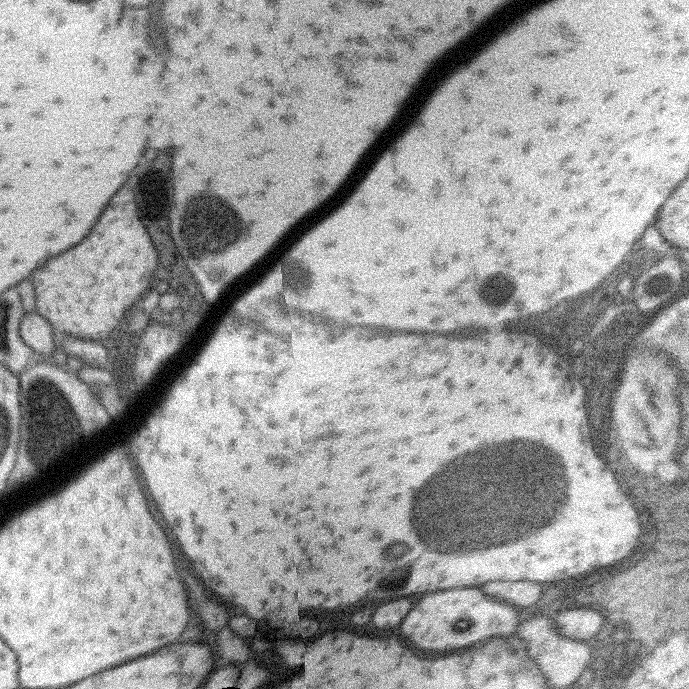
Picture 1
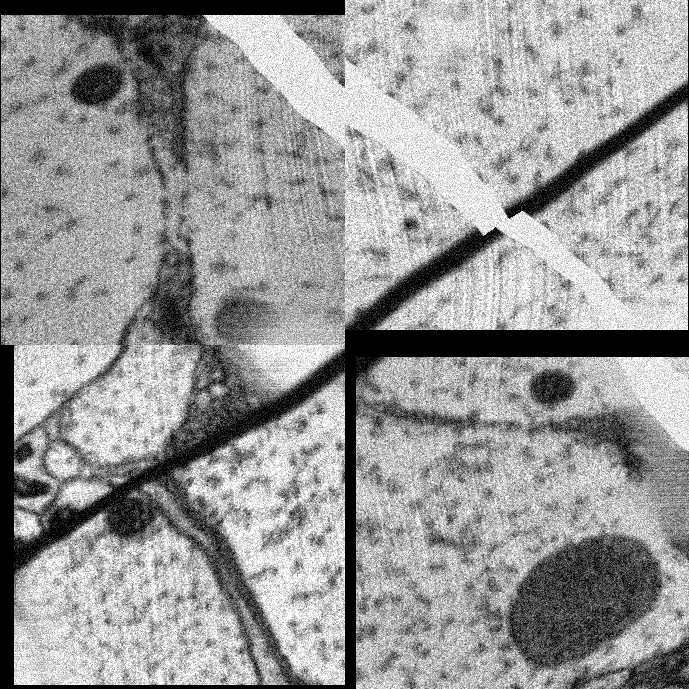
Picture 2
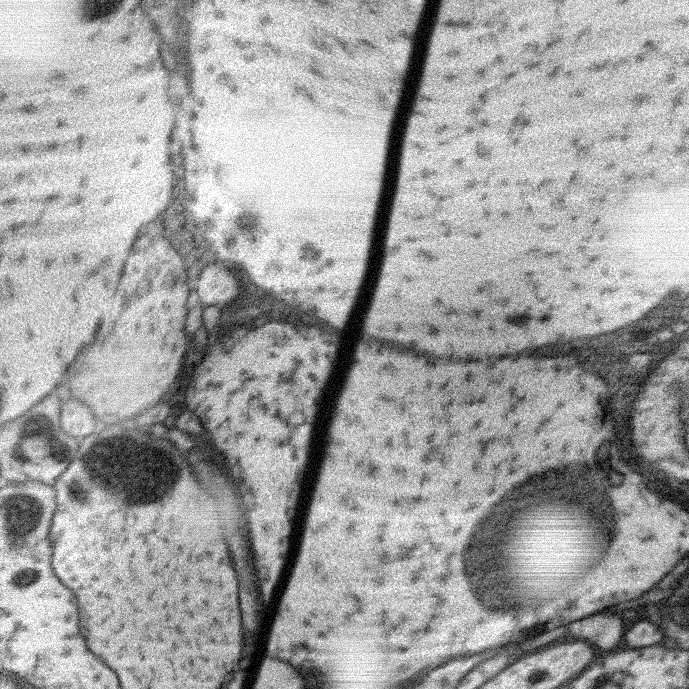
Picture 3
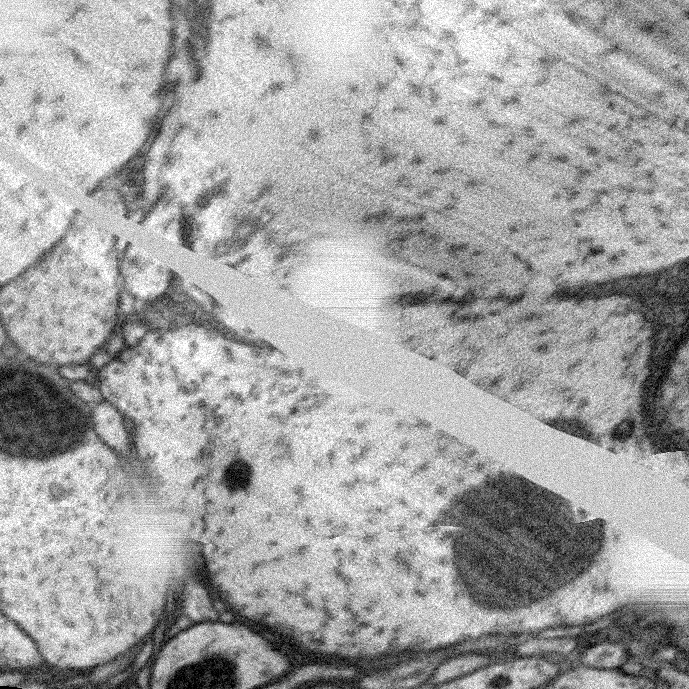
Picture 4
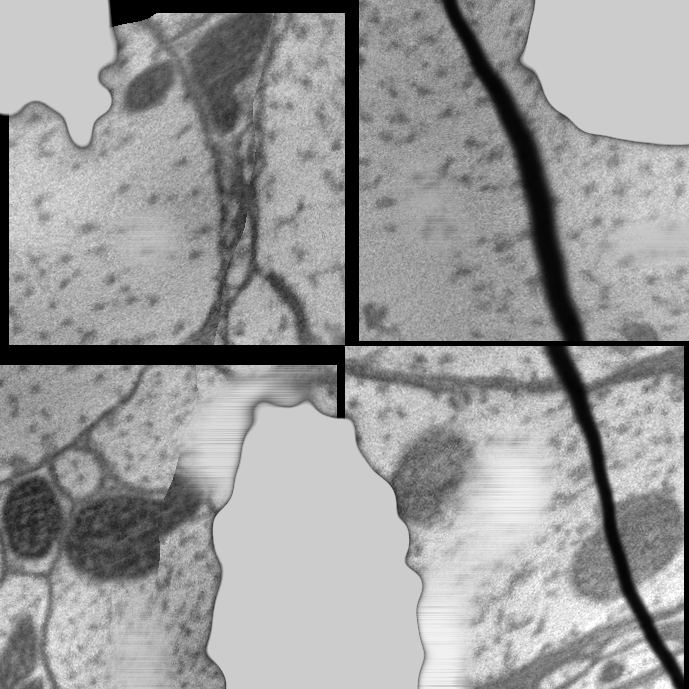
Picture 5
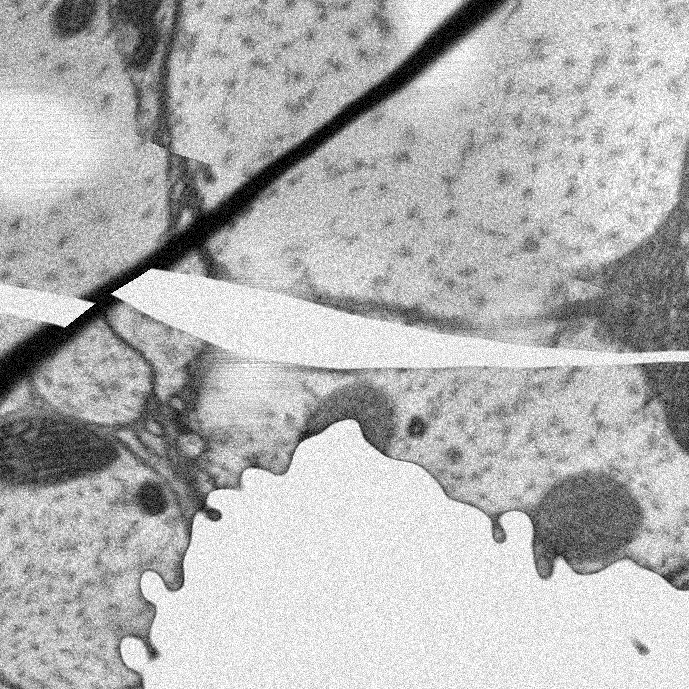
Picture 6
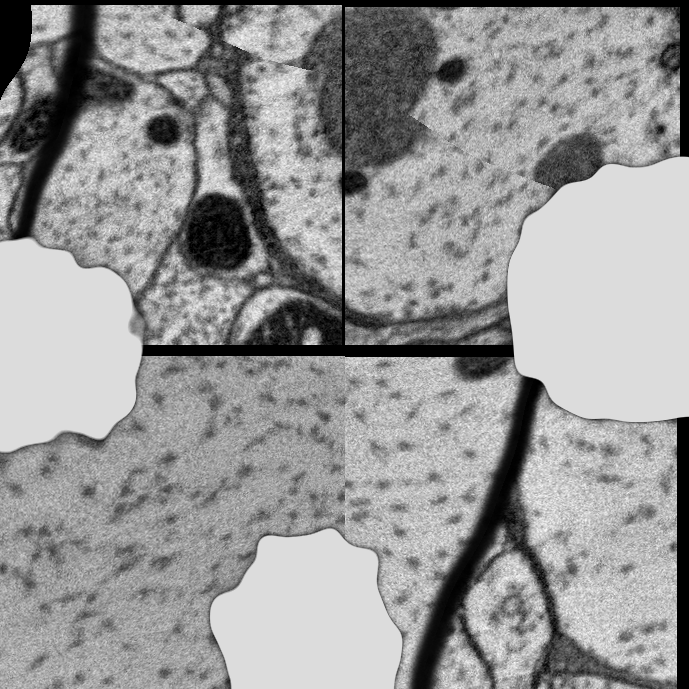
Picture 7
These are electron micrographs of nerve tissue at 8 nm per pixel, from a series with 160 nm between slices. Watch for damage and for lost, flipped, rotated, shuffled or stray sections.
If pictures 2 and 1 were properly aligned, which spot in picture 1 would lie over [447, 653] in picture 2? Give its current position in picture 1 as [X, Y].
[344, 528]

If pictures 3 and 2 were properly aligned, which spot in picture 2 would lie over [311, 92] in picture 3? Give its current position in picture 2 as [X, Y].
[321, 188]

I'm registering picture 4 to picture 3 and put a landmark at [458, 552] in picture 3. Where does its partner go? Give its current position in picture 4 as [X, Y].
[435, 539]

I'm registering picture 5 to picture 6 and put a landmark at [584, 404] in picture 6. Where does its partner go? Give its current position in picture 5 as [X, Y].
[664, 432]

